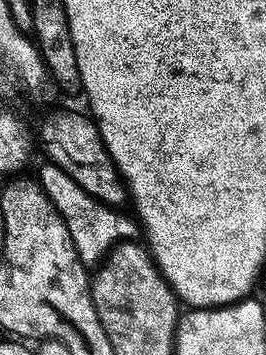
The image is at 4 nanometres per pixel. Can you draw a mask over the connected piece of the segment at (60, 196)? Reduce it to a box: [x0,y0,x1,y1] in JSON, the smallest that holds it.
[38,162,138,265]

